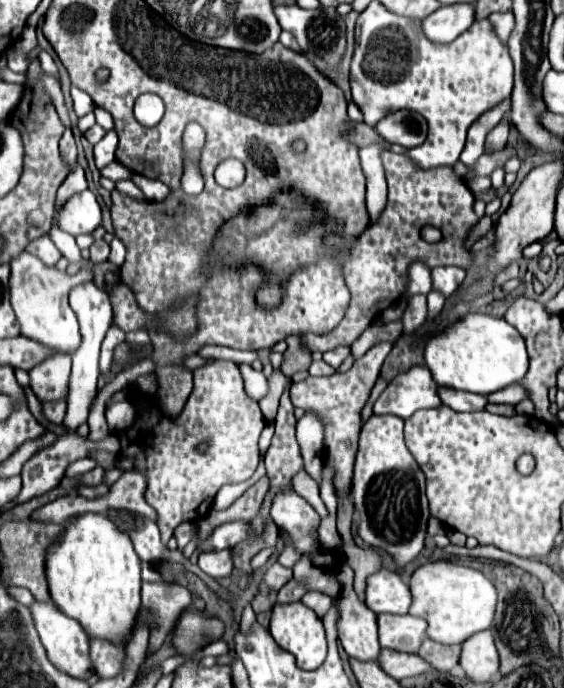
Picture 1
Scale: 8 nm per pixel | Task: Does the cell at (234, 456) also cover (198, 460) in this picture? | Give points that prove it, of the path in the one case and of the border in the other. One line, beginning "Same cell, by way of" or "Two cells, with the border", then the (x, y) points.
Same cell, by way of (211, 470)

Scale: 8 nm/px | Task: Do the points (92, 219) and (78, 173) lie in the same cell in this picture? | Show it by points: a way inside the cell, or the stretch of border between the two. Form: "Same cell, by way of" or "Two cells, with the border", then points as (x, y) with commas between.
Two cells, with the border (56, 215), (61, 212), (62, 207), (65, 207), (65, 204), (74, 195), (89, 189)

